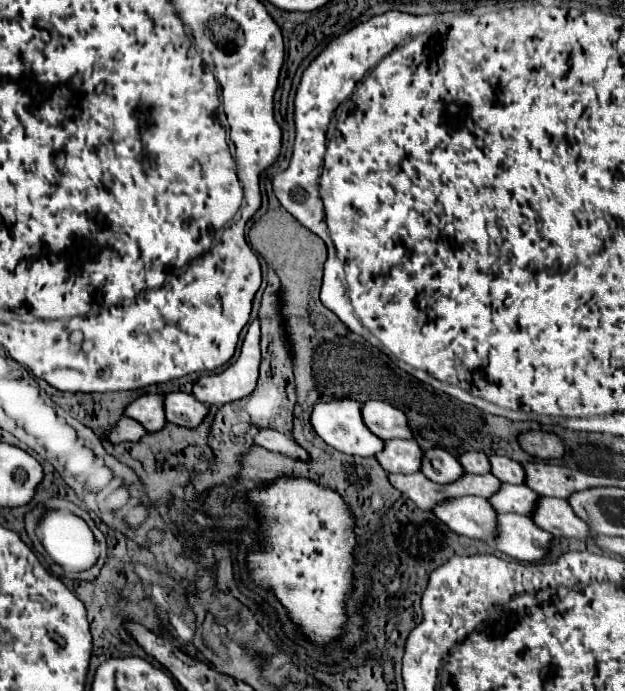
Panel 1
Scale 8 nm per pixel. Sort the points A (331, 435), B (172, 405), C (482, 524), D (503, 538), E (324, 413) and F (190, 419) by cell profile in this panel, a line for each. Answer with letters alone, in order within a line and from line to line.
A E
B F
C
D

